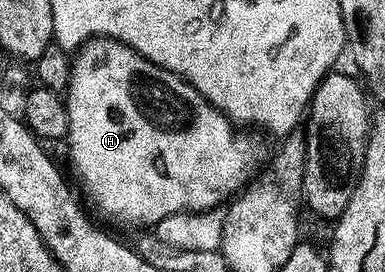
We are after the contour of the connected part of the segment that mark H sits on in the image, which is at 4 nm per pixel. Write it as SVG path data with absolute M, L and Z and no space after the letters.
M98 36L90 38L74 55L71 63L71 79L68 80L65 91L65 101L69 112L69 128L65 139L67 154L71 157L71 166L75 169L76 176L83 181L88 196L95 198L95 206L101 213L108 214L111 218L120 218L123 222L140 222L143 228L154 227L156 222L174 214L211 212L219 208L219 205L222 207L228 200L234 199L248 185L249 180L256 177L255 169L263 158L262 144L251 134L235 135L236 127L231 119L226 118L216 106L209 105L184 78L179 78L173 72L153 64L128 43L118 42L112 38Z

